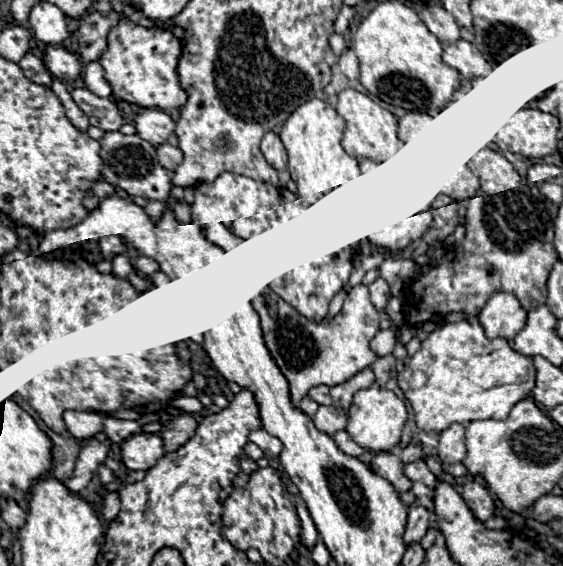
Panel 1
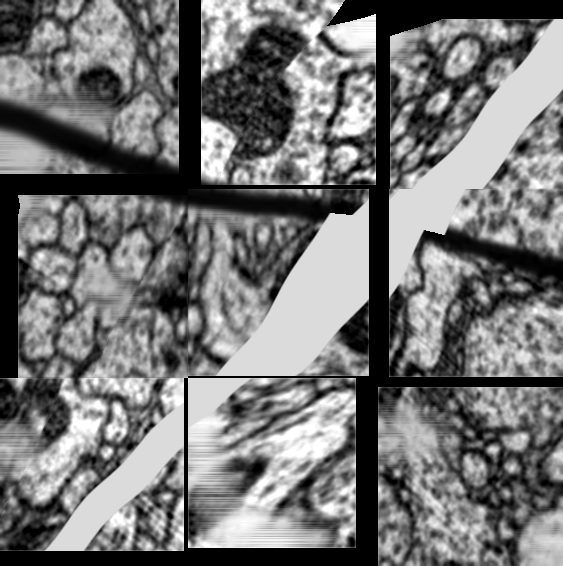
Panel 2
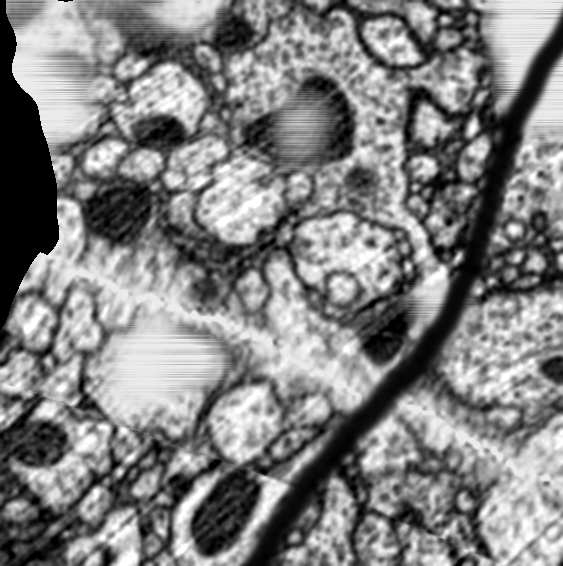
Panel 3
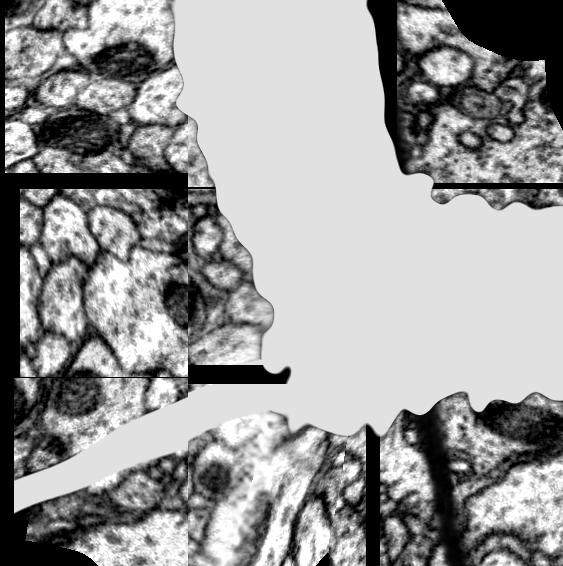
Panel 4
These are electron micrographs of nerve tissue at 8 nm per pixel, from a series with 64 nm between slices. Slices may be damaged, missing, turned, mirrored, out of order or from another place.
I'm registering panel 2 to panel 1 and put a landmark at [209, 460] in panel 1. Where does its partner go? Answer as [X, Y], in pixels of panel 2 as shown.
[426, 477]

